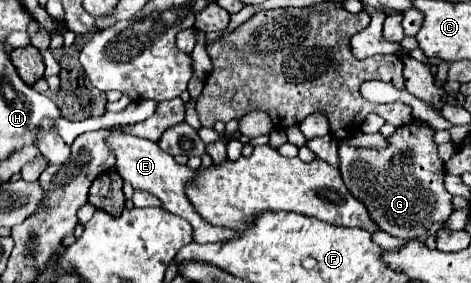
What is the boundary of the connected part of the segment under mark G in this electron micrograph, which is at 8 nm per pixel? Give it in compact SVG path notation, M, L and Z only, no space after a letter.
M412 122L412 124L398 128L396 134L392 134L388 138L390 146L384 150L354 148L348 142L338 144L340 172L342 172L344 184L368 208L372 222L380 230L384 230L396 238L402 238L402 240L420 238L422 234L426 234L430 230L432 224L436 224L436 222L444 224L450 218L450 214L454 212L452 196L444 188L444 162L440 162L440 158L438 158L438 152L436 152L438 146L434 144L432 134L434 134L434 128L430 128L428 124Z

